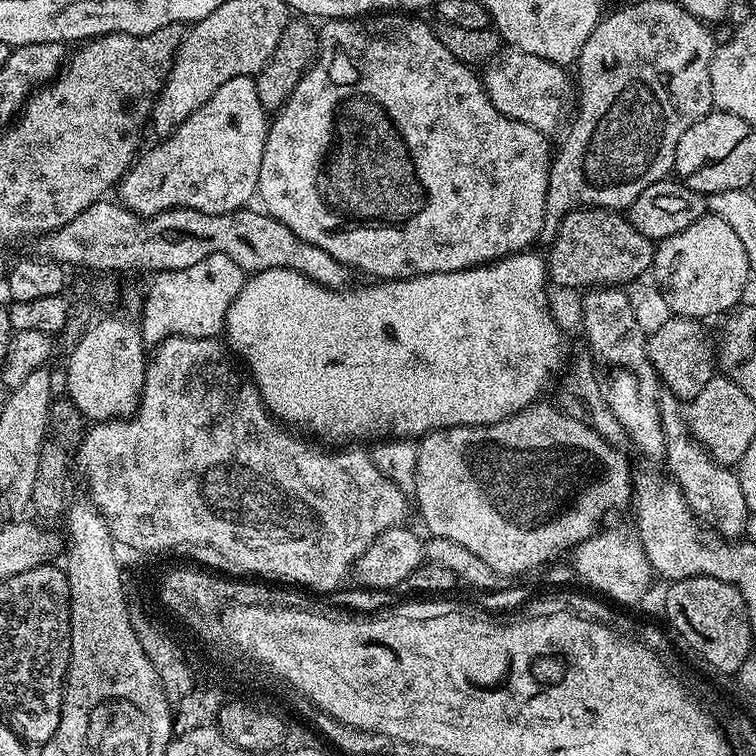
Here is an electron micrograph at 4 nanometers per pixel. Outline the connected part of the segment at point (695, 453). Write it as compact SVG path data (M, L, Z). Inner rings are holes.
M671 394L660 397L660 421L664 431L664 460L671 479L680 485L690 510L720 536L740 538L748 526L748 500L746 489L740 485L740 477L731 467L717 460L695 440L688 430L688 422L682 411L681 401Z

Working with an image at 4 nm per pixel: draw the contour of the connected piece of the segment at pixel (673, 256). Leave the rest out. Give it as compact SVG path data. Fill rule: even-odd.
M711 214L698 218L694 226L686 226L686 230L659 241L651 271L656 272L656 284L665 302L672 307L671 311L677 316L693 318L705 318L715 312L731 313L743 301L740 299L750 279L746 249L738 234L734 234L722 218Z

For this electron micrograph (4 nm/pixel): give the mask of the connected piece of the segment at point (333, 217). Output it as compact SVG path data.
M385 10L379 14L365 14L342 20L325 19L321 23L324 25L319 25L316 59L313 60L304 77L298 82L298 86L292 91L291 98L271 117L266 146L262 150L262 170L258 174L258 186L256 187L258 200L264 203L262 208L267 215L273 216L278 222L282 222L282 226L289 228L298 238L318 246L318 250L326 250L326 254L330 254L330 258L338 258L338 262L345 264L349 270L356 271L357 268L358 271L365 272L368 278L375 278L377 281L405 280L406 278L425 276L426 274L457 272L467 268L476 268L479 264L492 264L496 260L501 260L504 256L511 256L514 252L523 252L531 249L535 245L532 243L536 239L538 241L541 239L544 230L544 207L546 206L548 170L550 167L550 152L548 156L549 137L543 132L534 130L534 126L526 126L526 122L518 122L503 116L494 106L494 102L490 102L490 98L484 89L483 79L477 73L475 76L472 73L475 71L469 65L463 64L458 58L454 58L454 54L450 54L450 50L446 50L446 46L442 46L442 42L437 38L431 23L428 25L426 21L419 20L416 16L419 15L405 14L400 10Z

